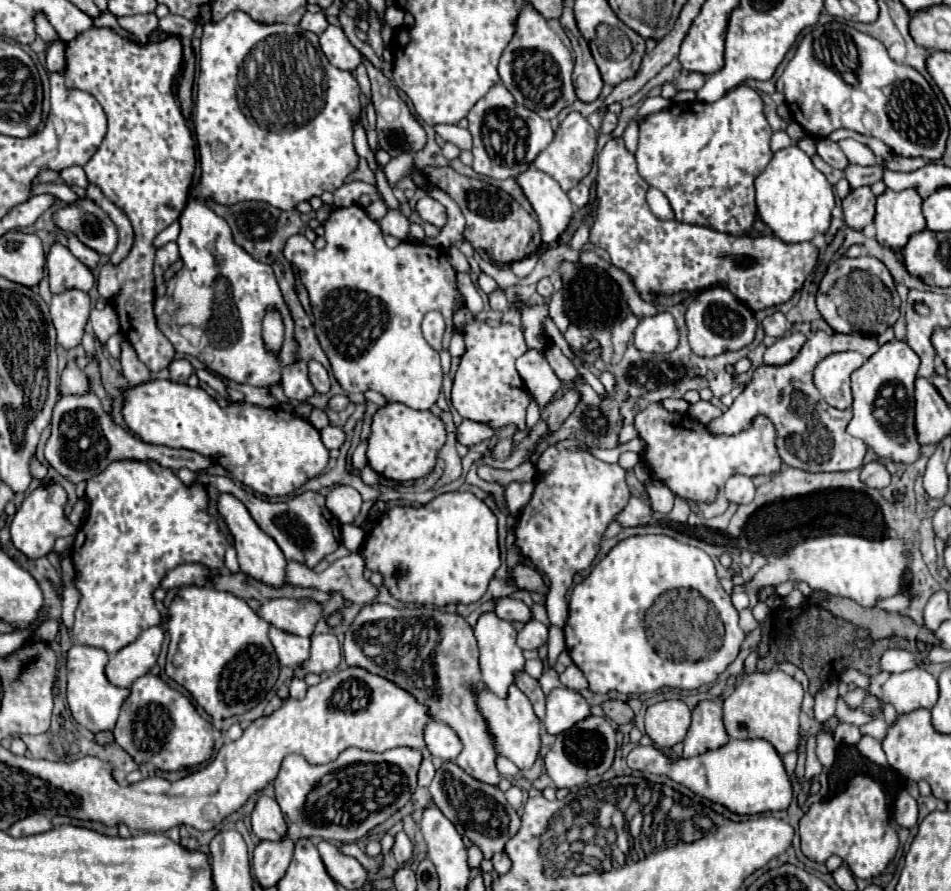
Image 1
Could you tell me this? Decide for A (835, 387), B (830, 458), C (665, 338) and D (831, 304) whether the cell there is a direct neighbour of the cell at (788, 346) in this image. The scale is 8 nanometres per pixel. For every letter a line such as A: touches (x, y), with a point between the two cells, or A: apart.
A: apart
B: touches (792, 357)
C: apart
D: apart

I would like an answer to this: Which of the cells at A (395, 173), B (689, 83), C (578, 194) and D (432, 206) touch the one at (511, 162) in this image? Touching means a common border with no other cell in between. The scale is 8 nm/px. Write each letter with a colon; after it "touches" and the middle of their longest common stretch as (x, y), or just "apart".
A: apart
B: apart
C: apart
D: apart

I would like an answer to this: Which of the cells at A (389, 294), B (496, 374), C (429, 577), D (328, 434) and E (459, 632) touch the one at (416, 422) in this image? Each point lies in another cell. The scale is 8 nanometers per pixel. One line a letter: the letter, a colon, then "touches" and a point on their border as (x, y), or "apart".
A: touches (408, 406)
B: apart
C: apart
D: apart
E: apart

